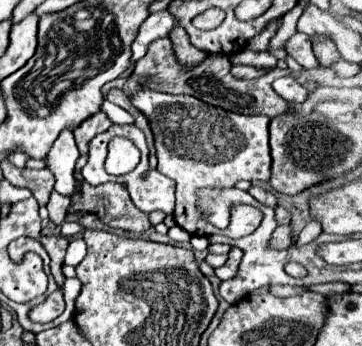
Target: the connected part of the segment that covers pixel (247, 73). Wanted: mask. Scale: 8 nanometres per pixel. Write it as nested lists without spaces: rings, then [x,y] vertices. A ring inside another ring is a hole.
[[[232,63],[230,72],[235,77],[241,77],[245,79],[256,79],[260,77],[260,73],[268,73],[270,69],[258,69],[258,67],[252,67],[252,65],[236,65]]]

